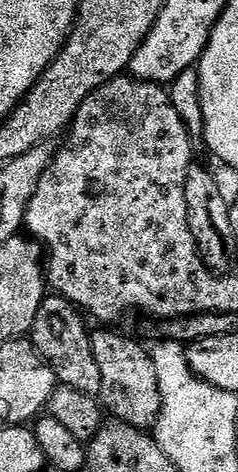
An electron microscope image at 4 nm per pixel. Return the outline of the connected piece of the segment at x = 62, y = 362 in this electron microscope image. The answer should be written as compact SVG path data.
M46 296L45 302L39 307L39 315L35 315L31 340L60 384L75 387L75 391L83 391L87 395L97 397L101 392L99 363L95 363L95 355L91 351L91 329L85 326L84 320L86 321L86 318L82 310L65 297Z

